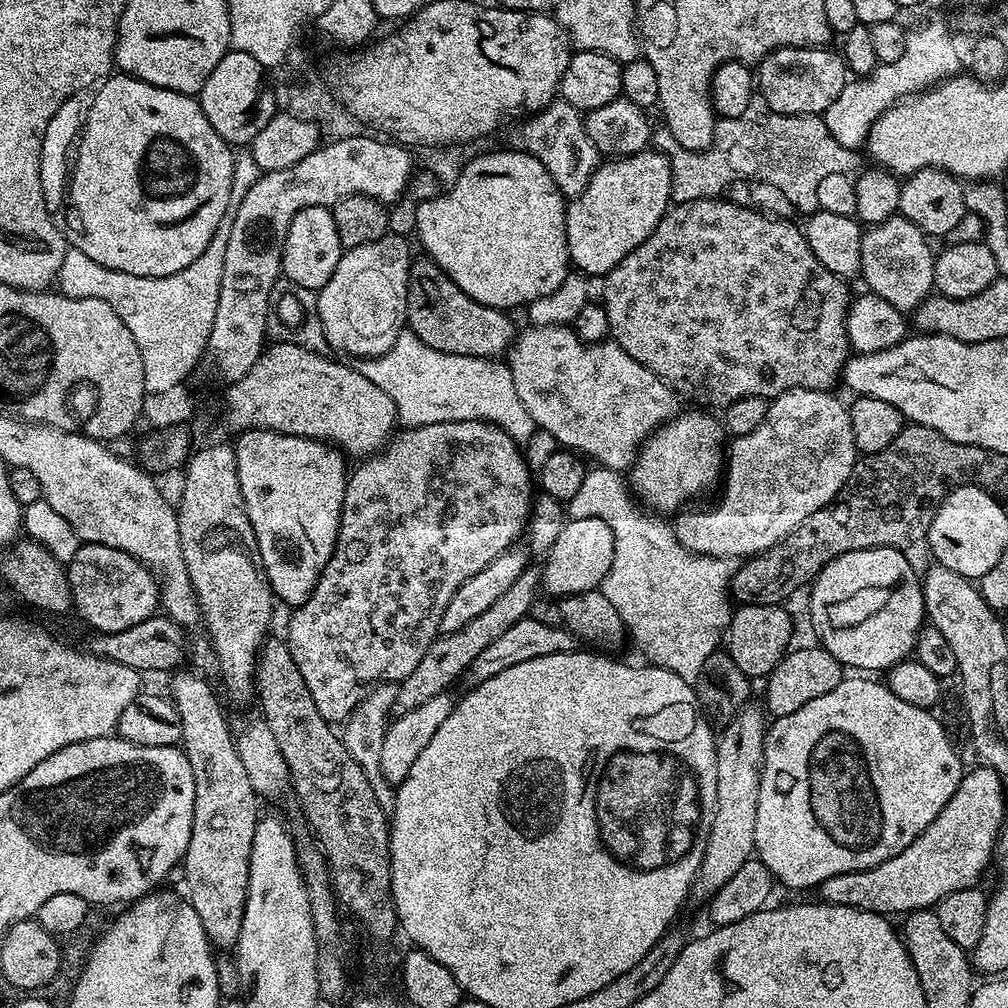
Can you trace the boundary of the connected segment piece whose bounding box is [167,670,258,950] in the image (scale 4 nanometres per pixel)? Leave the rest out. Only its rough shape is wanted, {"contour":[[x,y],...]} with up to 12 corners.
{"contour":[[171,673],[194,770],[186,899],[235,949],[258,797],[206,681]]}

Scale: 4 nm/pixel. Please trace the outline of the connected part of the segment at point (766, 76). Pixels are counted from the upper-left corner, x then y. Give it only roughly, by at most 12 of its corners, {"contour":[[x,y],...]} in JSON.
{"contour":[[831,47],[778,48],[758,65],[767,107],[823,114],[850,73]]}

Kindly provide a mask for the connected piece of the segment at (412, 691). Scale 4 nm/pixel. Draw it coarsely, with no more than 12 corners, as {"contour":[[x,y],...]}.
{"contour":[[529,566],[462,630],[437,636],[396,684],[397,713],[448,692],[470,662],[529,615]]}

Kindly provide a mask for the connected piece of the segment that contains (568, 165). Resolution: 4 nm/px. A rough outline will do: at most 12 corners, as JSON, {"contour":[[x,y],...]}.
{"contour":[[559,98],[522,125],[523,147],[565,198],[602,163],[584,116]]}

